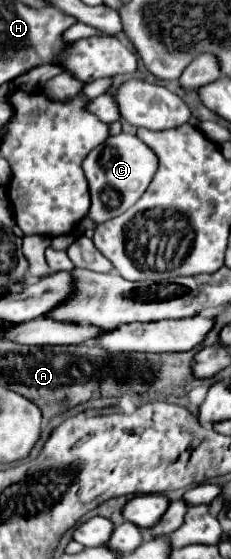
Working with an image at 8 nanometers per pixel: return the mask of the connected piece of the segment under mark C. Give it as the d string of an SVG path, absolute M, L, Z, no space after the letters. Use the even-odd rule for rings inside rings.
M119 133L119 135L111 135L105 143L97 145L83 161L83 171L91 191L89 217L97 223L105 223L127 211L145 193L157 167L159 167L159 159L155 151L151 151L151 147L147 147L137 135Z

